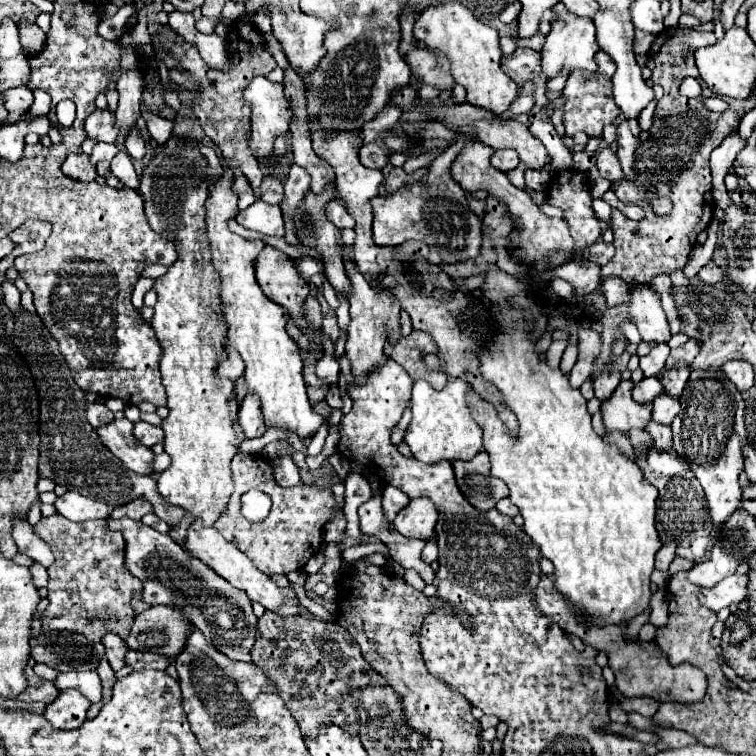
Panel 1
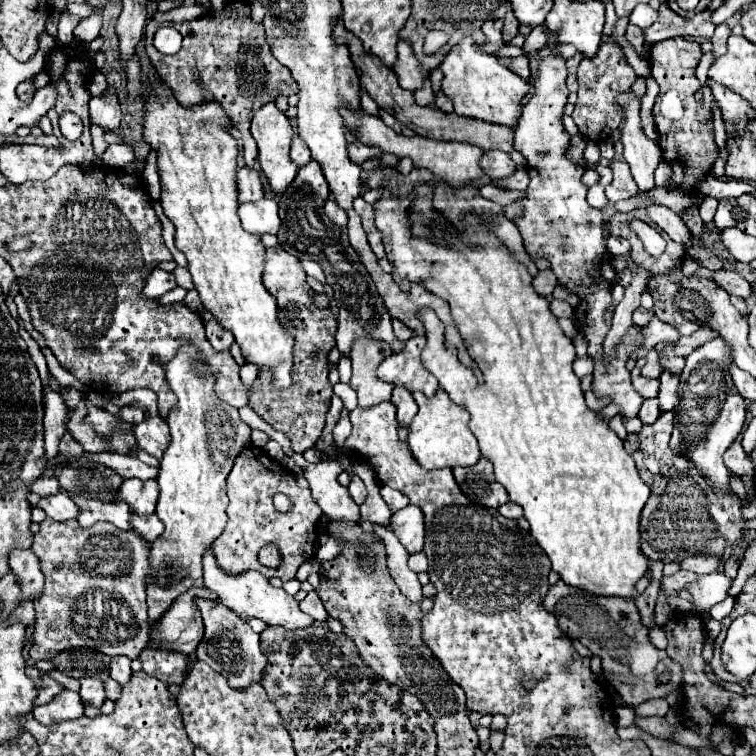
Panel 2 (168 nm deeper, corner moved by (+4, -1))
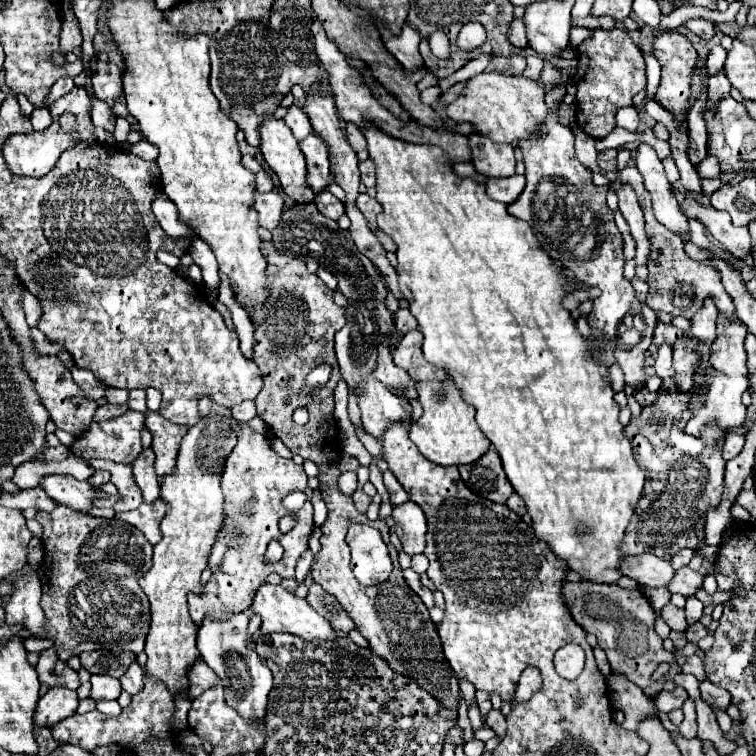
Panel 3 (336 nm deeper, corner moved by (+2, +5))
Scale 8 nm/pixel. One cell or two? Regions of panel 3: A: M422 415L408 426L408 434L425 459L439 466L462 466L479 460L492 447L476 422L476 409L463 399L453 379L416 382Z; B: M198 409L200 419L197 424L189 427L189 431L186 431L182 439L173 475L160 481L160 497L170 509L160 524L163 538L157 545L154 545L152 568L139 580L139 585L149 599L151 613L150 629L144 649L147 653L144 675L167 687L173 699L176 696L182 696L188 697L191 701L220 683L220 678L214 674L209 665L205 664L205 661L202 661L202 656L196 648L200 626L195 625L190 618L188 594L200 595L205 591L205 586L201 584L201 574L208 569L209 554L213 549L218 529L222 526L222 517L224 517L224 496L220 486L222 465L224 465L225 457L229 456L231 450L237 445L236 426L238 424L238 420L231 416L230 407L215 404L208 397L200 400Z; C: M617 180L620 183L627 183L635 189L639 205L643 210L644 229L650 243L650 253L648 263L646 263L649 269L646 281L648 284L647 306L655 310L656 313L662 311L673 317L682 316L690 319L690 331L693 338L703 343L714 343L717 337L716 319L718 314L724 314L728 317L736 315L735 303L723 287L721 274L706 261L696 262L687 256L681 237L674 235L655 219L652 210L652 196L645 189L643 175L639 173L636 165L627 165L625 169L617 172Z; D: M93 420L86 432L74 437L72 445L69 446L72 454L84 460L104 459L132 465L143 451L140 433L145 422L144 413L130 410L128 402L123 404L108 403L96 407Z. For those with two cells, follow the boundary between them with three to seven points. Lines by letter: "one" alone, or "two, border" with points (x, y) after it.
A: one
B: two, border (201, 661), (197, 661), (188, 670), (188, 696)
C: two, border (720, 312), (708, 297), (694, 312), (691, 319)
D: two, border (129, 410), (114, 418), (100, 422), (94, 421)

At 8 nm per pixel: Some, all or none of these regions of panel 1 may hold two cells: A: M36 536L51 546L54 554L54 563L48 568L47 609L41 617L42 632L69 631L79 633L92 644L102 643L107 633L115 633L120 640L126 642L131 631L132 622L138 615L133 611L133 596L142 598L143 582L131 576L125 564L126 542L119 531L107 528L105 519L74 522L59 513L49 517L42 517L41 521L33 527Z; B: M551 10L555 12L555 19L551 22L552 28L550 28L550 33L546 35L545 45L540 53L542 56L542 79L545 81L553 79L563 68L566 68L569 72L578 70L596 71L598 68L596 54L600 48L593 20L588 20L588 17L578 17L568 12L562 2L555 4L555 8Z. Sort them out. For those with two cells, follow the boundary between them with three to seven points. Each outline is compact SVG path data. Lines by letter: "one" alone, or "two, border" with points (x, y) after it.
A: one
B: one

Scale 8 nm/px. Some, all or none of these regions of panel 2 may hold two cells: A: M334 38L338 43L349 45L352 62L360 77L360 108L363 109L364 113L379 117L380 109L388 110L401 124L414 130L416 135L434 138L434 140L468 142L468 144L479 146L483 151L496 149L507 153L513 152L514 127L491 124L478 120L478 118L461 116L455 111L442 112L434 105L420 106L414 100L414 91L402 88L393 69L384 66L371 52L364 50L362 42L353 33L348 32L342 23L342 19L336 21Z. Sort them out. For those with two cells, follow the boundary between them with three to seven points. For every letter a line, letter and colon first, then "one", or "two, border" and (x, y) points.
A: two, border (361, 90), (371, 98), (380, 108)

